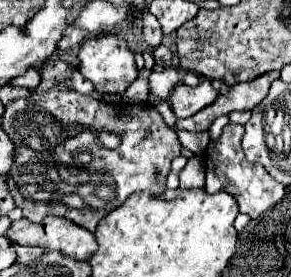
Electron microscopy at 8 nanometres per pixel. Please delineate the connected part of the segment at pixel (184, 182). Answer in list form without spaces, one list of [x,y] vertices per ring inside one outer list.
[[[192,157],[180,173],[180,187],[202,187],[204,185],[204,163],[200,157]]]

